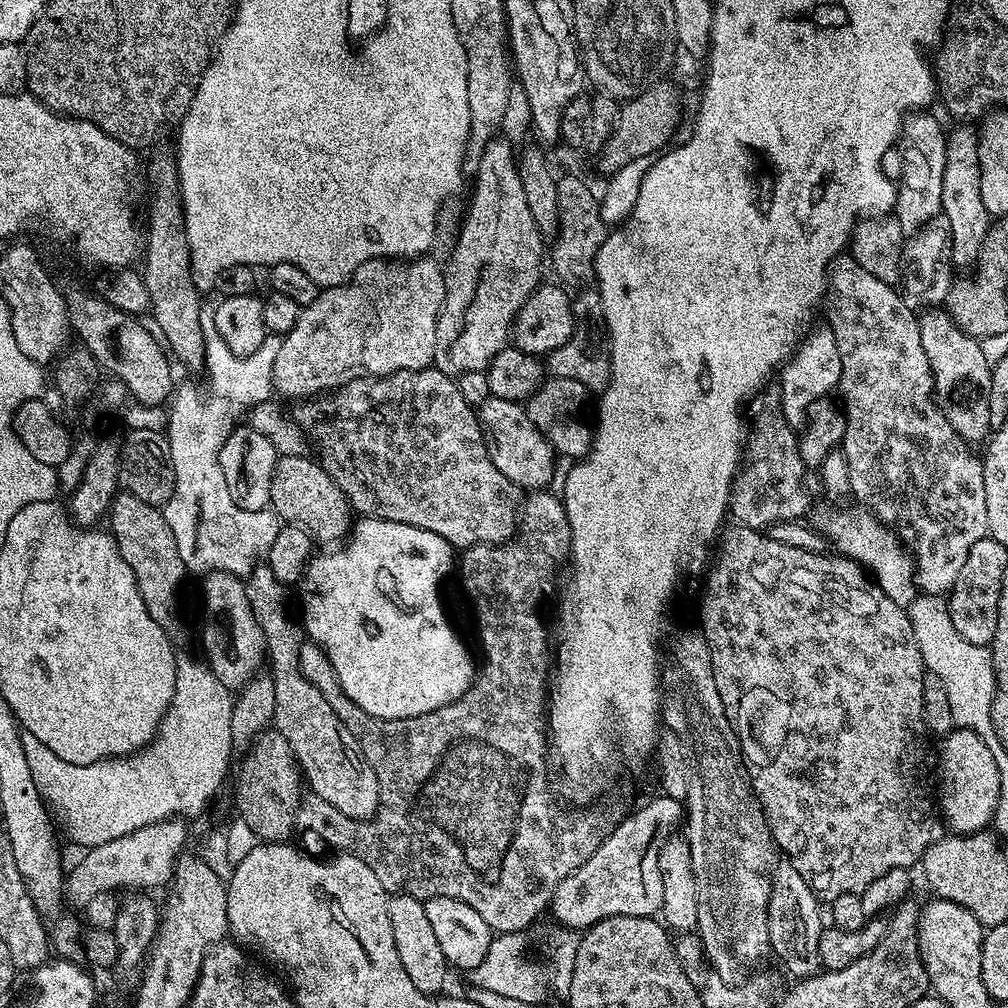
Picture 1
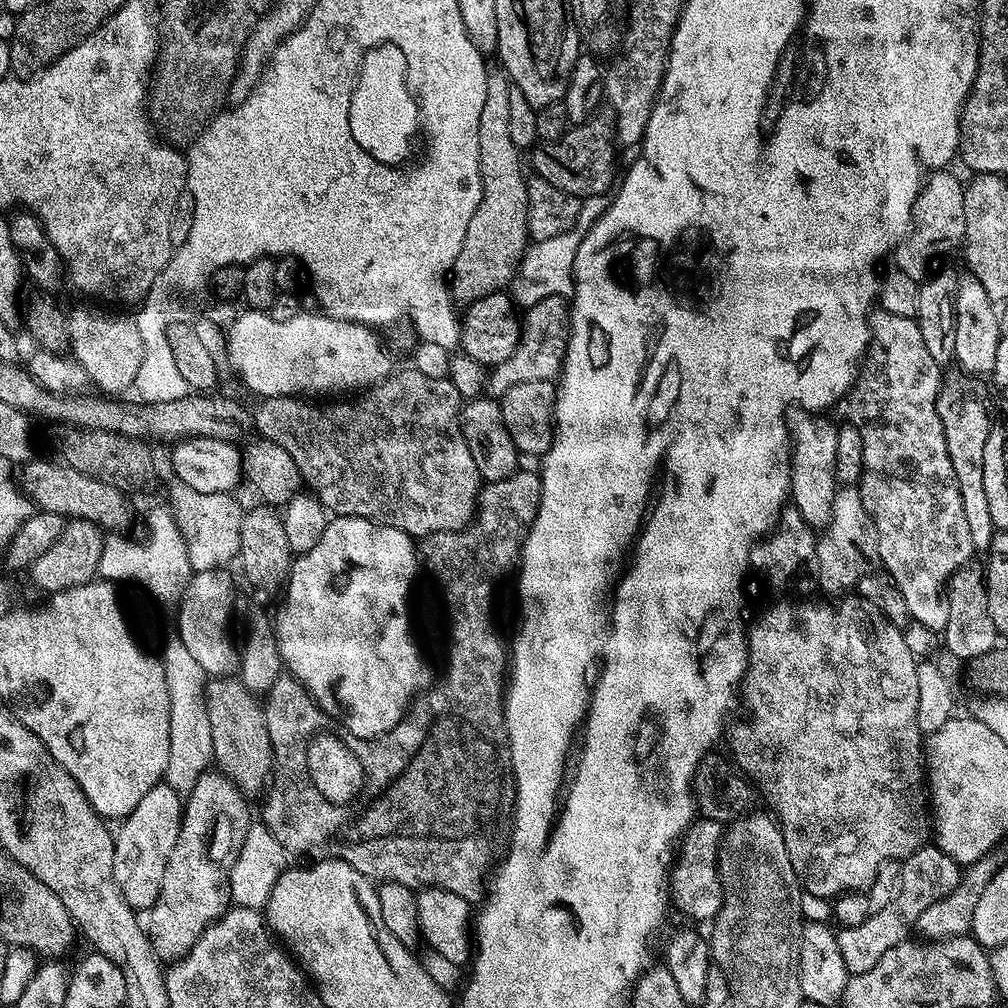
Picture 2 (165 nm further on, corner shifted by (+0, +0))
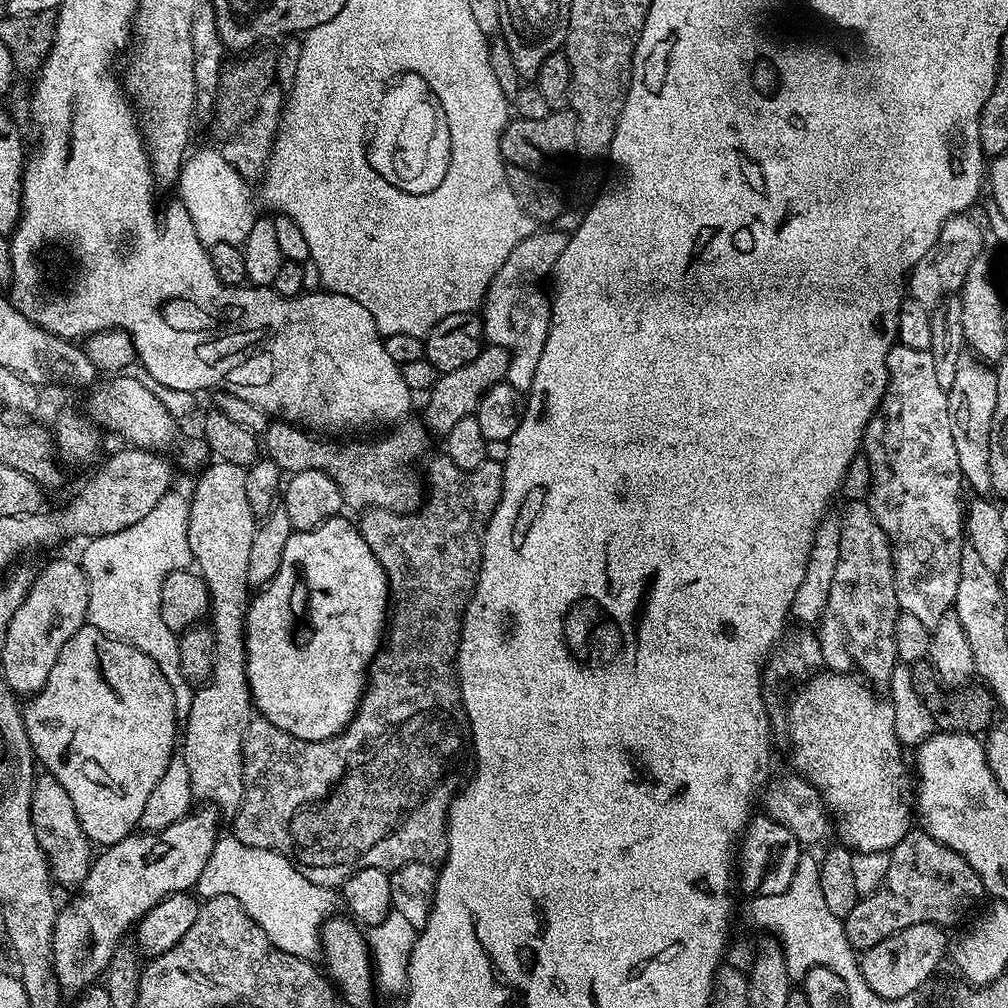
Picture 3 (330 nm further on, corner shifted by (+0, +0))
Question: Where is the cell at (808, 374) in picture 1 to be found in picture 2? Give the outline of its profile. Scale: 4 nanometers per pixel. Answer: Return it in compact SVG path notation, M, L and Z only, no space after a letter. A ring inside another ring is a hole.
M792 406L786 412L787 438L790 441L790 500L813 530L827 525L832 499L838 487L838 477L831 467L819 468L815 464L820 452L820 428L811 411L803 406Z

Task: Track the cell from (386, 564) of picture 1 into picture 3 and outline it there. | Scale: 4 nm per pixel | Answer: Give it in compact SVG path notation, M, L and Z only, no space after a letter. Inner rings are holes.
M343 515L332 516L316 528L305 532L293 531L290 542L286 542L286 550L282 550L282 564L278 566L278 572L274 574L272 581L259 589L258 594L251 597L246 613L244 641L248 651L248 685L252 688L255 711L267 723L278 726L278 730L303 740L331 740L351 724L360 706L360 699L364 696L368 670L382 643L382 625L386 620L386 597L389 595L387 577L378 558L374 558L370 546L366 546L366 538L362 538L359 527L353 521L351 524L344 519Z

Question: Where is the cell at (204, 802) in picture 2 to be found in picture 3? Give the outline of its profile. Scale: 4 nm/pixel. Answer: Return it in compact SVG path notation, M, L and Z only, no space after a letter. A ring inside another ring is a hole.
M212 462L200 474L196 480L196 489L190 493L188 501L188 536L195 567L208 587L208 612L210 620L212 616L210 627L214 634L214 666L211 676L193 691L190 714L182 724L182 758L186 762L186 770L190 770L193 797L205 805L215 806L221 813L224 811L228 818L232 818L235 817L244 797L242 746L246 730L254 718L252 688L248 685L248 651L244 634L250 603L246 566L250 566L250 545L254 542L258 517L250 506L250 498L246 498L245 469L237 464Z

